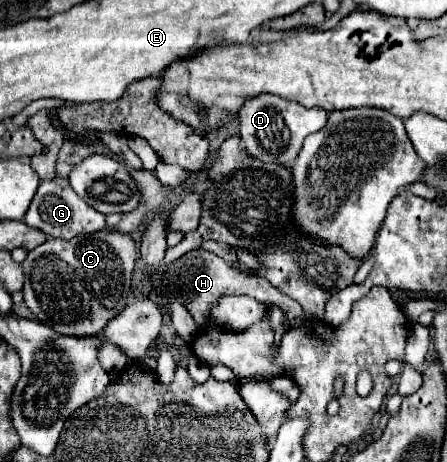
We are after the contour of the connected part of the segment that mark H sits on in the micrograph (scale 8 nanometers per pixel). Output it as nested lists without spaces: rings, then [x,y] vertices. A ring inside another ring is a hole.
[[[203,248],[187,252],[185,256],[177,258],[173,264],[165,266],[163,272],[149,270],[147,274],[149,274],[153,290],[161,296],[165,292],[171,292],[173,296],[177,296],[179,302],[189,310],[189,314],[195,318],[195,322],[199,326],[205,324],[205,320],[209,316],[209,310],[225,294],[247,294],[247,296],[251,296],[259,302],[269,302],[269,304],[275,304],[275,306],[283,308],[283,296],[285,294],[281,290],[277,290],[273,284],[269,284],[269,280],[265,280],[263,276],[245,276],[245,274],[241,276],[241,272],[233,270],[223,258],[219,258],[217,254],[207,252]]]

